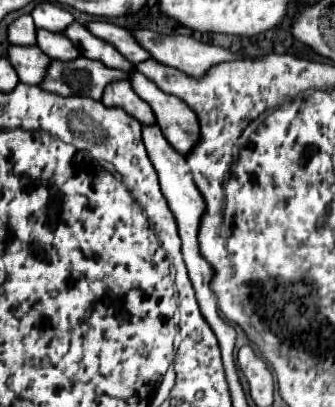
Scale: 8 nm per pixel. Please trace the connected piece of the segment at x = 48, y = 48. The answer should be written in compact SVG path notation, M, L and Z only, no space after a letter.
M37 30L37 46L49 58L57 58L57 60L63 60L63 62L69 62L69 60L75 60L75 58L81 56L77 46L73 46L73 42L65 34Z

